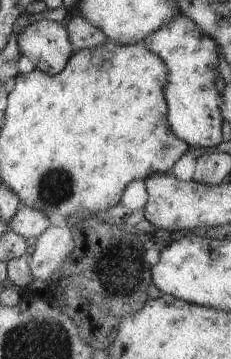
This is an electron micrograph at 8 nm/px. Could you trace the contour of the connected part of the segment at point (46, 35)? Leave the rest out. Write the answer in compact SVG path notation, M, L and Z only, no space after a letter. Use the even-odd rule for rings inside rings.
M60 21L24 22L16 40L21 54L28 56L36 69L49 75L58 74L75 52L67 28Z

